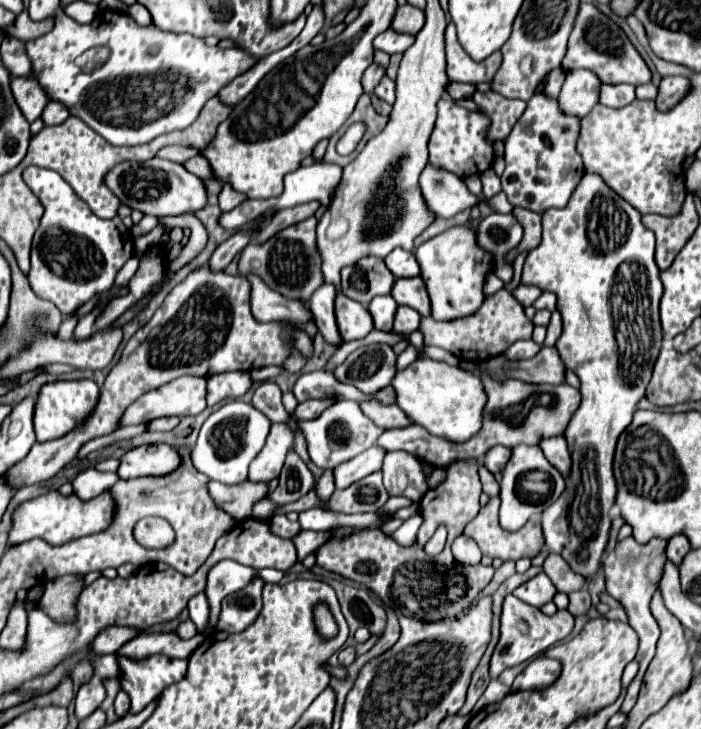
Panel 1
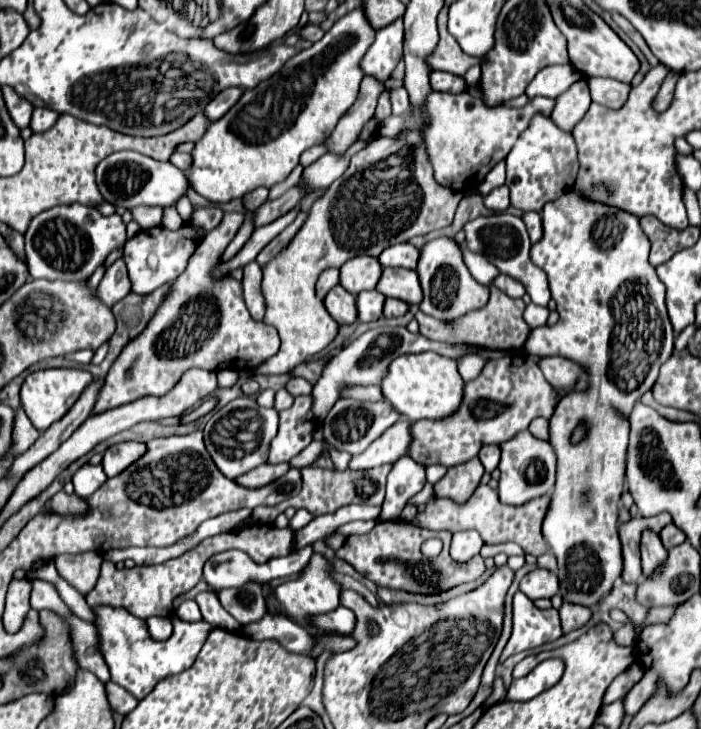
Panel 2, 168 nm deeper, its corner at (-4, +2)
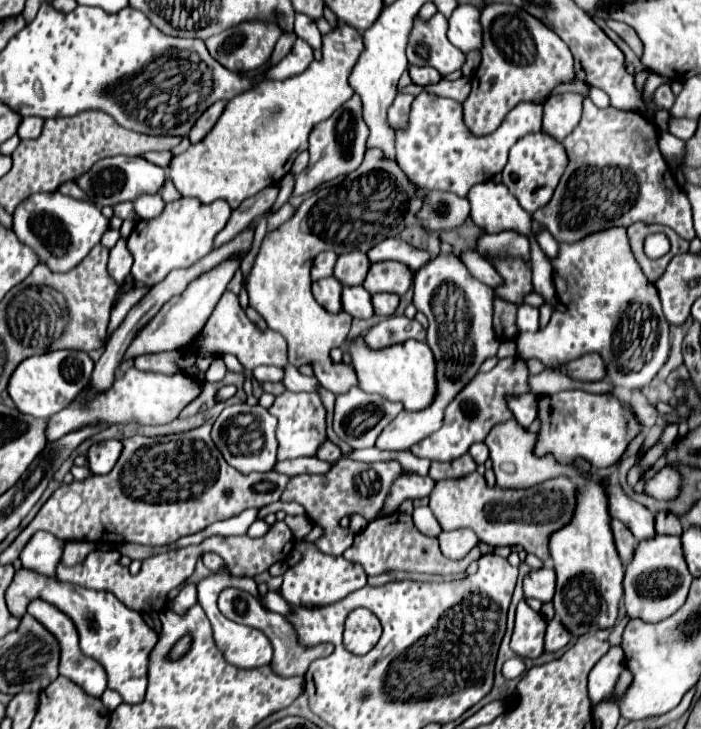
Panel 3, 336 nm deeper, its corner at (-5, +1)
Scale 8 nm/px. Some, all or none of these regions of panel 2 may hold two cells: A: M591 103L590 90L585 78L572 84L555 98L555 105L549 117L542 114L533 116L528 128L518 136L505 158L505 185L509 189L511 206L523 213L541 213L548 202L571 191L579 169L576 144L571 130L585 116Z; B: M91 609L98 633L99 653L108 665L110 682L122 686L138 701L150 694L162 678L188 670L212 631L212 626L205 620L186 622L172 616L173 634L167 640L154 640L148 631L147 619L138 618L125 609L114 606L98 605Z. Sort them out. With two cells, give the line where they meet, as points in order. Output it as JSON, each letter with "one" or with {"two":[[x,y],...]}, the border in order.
{"A":{"two":[[548,117],[561,129],[570,132]]},"B":"one"}

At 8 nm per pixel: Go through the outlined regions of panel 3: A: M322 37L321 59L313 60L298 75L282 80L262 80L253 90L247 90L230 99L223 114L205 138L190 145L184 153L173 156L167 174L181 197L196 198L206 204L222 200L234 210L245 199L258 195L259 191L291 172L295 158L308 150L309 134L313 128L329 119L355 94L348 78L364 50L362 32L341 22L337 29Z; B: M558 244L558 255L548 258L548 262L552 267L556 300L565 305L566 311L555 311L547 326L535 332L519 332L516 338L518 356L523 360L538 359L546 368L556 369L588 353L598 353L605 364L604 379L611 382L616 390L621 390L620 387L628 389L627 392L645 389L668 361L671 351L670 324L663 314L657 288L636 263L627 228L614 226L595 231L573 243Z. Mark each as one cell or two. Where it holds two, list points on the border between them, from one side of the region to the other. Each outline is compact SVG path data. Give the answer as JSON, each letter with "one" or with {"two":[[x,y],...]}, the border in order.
{"A":"one","B":"one"}

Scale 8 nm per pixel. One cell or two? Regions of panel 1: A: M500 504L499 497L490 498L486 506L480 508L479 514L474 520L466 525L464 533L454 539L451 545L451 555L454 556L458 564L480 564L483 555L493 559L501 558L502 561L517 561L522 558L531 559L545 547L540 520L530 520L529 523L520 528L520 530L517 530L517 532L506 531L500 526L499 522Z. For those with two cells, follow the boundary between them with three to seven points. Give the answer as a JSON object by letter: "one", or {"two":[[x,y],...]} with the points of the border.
{"A":{"two":[[463,534],[468,535],[474,541],[482,555]]}}

